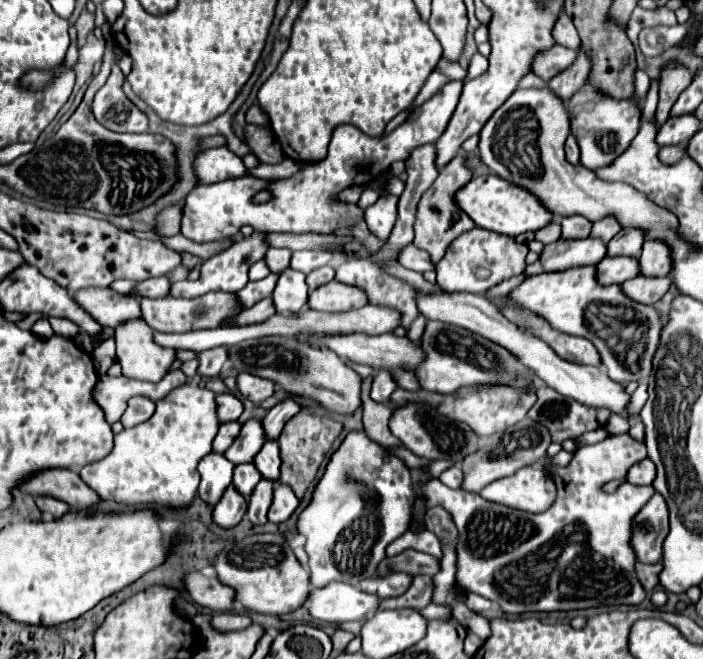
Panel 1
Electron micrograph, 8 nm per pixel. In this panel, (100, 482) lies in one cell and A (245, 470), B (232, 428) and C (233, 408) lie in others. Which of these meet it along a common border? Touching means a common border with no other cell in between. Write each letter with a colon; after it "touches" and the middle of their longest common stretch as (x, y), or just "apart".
A: apart
B: touches (215, 436)
C: touches (215, 410)

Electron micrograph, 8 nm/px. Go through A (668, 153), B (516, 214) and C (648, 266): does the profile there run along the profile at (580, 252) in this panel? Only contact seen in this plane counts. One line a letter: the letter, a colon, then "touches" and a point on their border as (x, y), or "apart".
A: apart
B: apart
C: apart

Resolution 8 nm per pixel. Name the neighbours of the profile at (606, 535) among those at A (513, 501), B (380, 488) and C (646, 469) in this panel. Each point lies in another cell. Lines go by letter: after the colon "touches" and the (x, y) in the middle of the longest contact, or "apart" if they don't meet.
A: touches (525, 510)
B: touches (413, 489)
C: touches (631, 467)

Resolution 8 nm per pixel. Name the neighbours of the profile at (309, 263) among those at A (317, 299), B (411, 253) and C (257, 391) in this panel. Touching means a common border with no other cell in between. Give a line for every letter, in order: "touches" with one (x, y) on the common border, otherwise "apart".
A: apart
B: apart
C: apart

